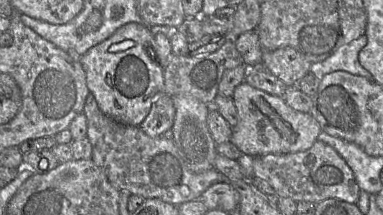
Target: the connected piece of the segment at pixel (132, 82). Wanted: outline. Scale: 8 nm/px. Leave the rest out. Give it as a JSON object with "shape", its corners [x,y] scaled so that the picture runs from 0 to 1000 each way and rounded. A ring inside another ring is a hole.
{"shape":[[[332,107],[211,260],[225,391],[258,502],[298,558],[366,586],[410,447],[431,437],[426,316],[402,270],[402,158],[373,107]]]}

